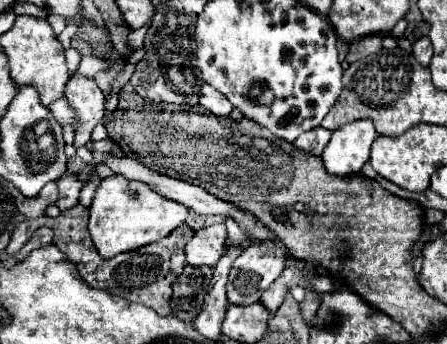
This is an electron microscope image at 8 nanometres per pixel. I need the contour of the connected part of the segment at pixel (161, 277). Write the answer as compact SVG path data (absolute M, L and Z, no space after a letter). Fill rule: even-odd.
M77 204L71 210L59 214L57 218L41 216L27 220L31 220L31 228L33 226L47 227L55 232L55 238L53 238L55 246L73 264L77 264L79 274L91 288L107 290L109 294L121 296L129 302L139 302L147 308L153 308L159 316L169 316L171 314L169 304L171 304L171 296L173 296L173 282L187 266L185 246L187 246L187 240L193 238L193 230L187 224L183 224L181 228L177 228L177 232L173 232L173 236L167 236L165 240L161 240L157 244L149 244L145 248L137 248L137 250L119 254L111 260L105 260L105 258L101 258L101 254L97 252L97 248L91 242L91 236L87 230L87 216L89 216L89 208Z

